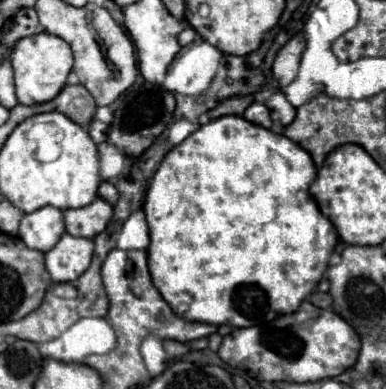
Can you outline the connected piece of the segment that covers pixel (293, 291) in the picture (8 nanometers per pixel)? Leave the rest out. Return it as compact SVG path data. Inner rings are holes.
M244 117L214 119L198 127L180 145L170 149L152 177L146 203L144 203L144 211L146 211L146 221L150 227L150 245L146 249L148 251L148 271L150 271L154 287L160 291L164 301L174 309L174 313L186 321L200 321L200 323L210 323L210 325L232 323L232 327L260 325L260 323L274 321L278 315L294 313L300 307L300 303L316 289L318 281L322 279L328 267L328 259L334 251L334 245L338 241L338 233L334 225L330 223L328 217L320 213L316 201L308 195L308 187L314 179L316 179L314 161L300 145L294 145L294 141L290 141L284 135L272 133L270 129L250 123Z

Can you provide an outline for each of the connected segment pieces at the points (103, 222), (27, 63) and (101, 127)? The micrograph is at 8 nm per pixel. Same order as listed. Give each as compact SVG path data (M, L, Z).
M94 199L90 205L80 209L66 209L64 211L64 225L66 233L74 237L96 237L102 233L112 219L112 205L104 199Z
M50 33L24 37L14 45L12 67L14 67L18 103L22 105L46 103L54 99L66 85L66 77L72 69L72 49L64 39Z
M94 119L92 123L90 123L90 137L94 139L94 143L104 143L106 141L106 131L108 131L108 125L106 123L102 123L102 121L98 121L98 119Z

